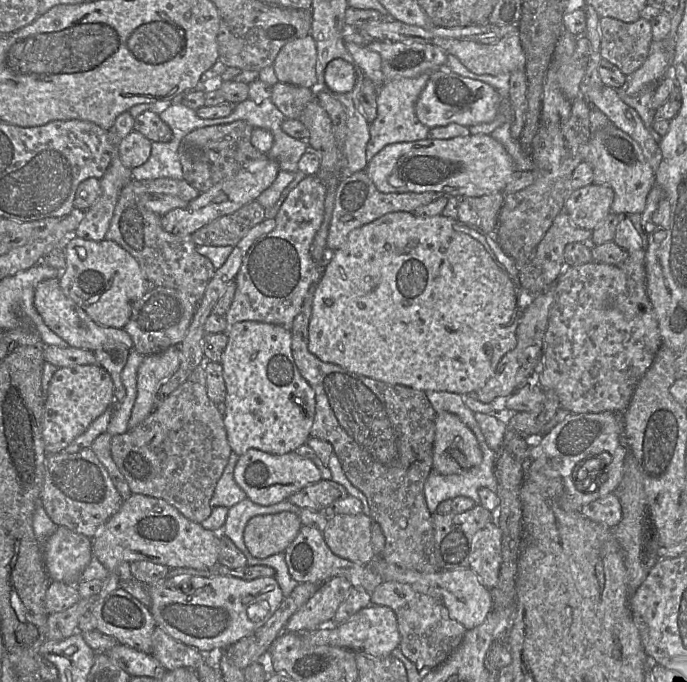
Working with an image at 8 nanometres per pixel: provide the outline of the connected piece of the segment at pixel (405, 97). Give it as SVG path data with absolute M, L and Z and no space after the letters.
M427 71L413 78L398 78L385 82L379 88L377 96L378 116L370 124L370 139L366 150L368 162L387 145L429 138L430 128L419 121L416 116L415 105L427 85L431 73Z

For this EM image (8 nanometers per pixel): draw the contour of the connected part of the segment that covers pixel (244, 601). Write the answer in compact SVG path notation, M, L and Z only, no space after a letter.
M230 575L166 577L147 587L151 598L149 609L156 625L175 640L202 653L225 650L252 634L265 624L284 599L278 582L271 576L252 580Z

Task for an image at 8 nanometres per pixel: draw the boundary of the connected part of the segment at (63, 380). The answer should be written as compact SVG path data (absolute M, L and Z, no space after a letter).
M99 364L60 367L52 376L42 415L42 435L47 454L64 452L91 423L113 404L110 374Z

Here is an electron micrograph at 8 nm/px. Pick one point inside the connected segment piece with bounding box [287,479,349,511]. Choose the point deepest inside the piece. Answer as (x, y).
(316, 496)

